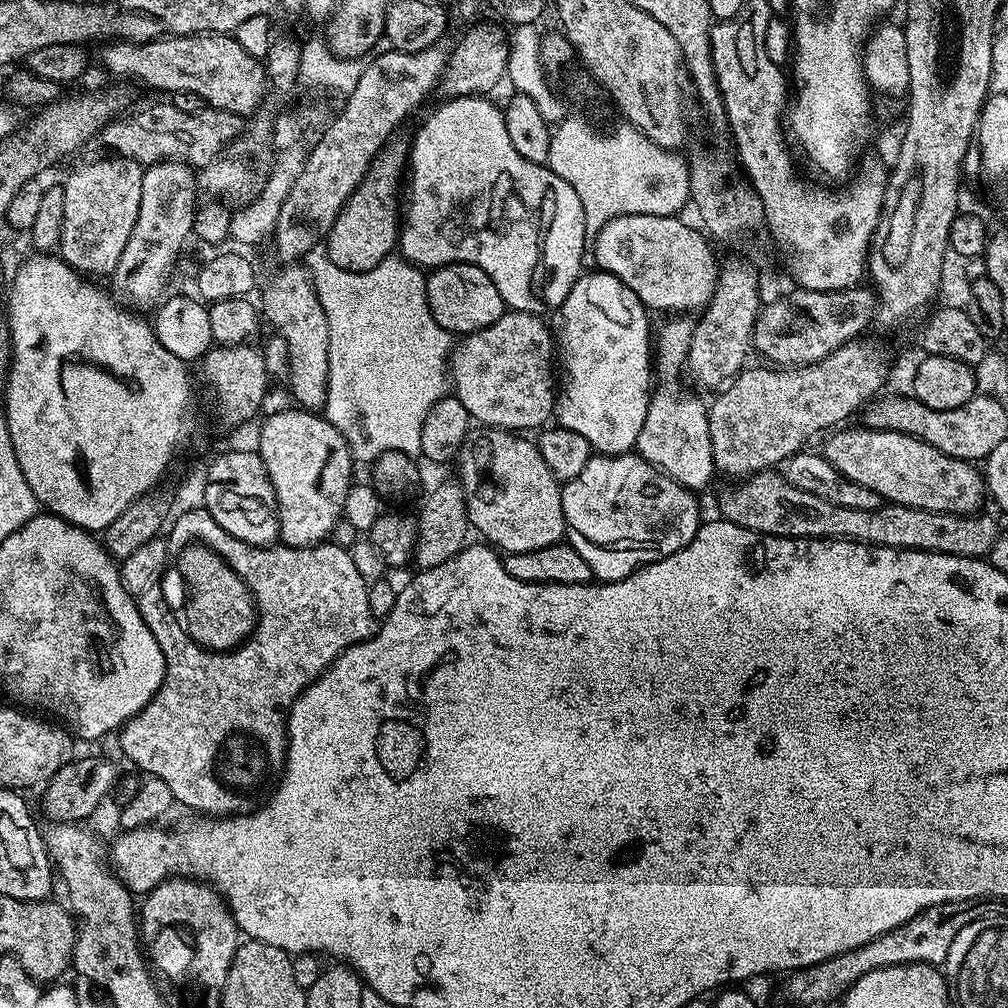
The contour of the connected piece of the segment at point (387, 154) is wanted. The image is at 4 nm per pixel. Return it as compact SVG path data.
M397 130L389 136L379 153L375 155L367 174L344 204L334 226L325 237L324 247L336 266L362 273L373 269L378 262L393 253L399 239L400 221L394 196L399 188L401 191L410 153L411 135L404 133L404 130Z

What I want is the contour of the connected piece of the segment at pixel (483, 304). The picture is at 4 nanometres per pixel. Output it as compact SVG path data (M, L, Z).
M444 264L441 268L431 269L427 273L426 294L428 305L434 314L434 322L453 334L477 332L502 318L506 305L498 286L478 266L473 264Z

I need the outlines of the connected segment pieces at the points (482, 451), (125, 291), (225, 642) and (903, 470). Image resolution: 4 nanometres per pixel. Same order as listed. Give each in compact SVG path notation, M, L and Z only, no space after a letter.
M484 428L476 430L469 435L458 453L458 465L460 464L460 477L458 483L464 489L464 502L468 505L468 522L473 529L476 528L481 532L483 539L489 545L495 546L501 553L509 552L525 552L526 550L542 550L542 546L554 546L561 543L565 539L566 529L564 527L564 515L562 514L562 498L560 490L562 487L561 481L556 479L556 475L550 470L550 466L546 466L546 462L542 458L540 449L536 447L531 439L523 440L523 435L517 434L512 430L501 430L498 428Z
M160 160L144 168L138 222L134 222L134 230L130 230L130 238L126 241L126 250L122 250L122 258L118 258L118 266L110 277L110 292L117 301L136 310L152 310L161 303L168 275L176 264L176 255L184 239L193 235L192 223L198 207L196 177L192 165L183 164L181 160Z
M187 544L178 550L177 556L174 566L176 564L190 594L182 620L192 640L215 652L239 647L256 626L258 613L252 592L237 572L204 544Z
M852 426L841 427L827 437L829 440L822 448L822 455L843 476L878 493L881 501L931 512L952 512L955 516L981 511L980 503L986 500L986 485L981 469L975 463L950 458L942 454L942 450L904 432L883 432L867 426L848 427Z

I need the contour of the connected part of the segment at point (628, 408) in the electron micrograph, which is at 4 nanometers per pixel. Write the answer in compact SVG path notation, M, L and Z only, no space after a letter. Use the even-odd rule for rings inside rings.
M592 270L592 273L582 274L574 282L570 294L566 294L566 302L555 309L556 324L554 323L554 348L558 353L558 368L564 371L564 377L558 380L558 395L556 397L556 407L554 409L555 419L559 427L574 430L574 434L582 434L586 442L597 453L605 456L620 456L623 452L632 452L636 446L636 439L642 430L642 422L646 422L646 410L650 399L650 389L654 384L654 356L650 351L650 336L648 340L648 316L644 303L637 298L634 290L626 286L617 276L612 276L608 272Z

